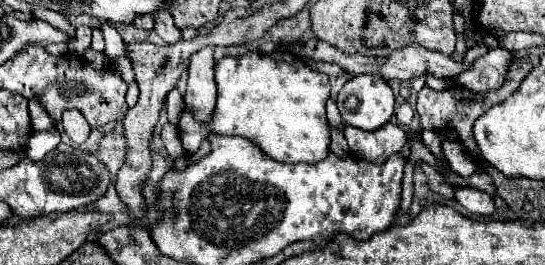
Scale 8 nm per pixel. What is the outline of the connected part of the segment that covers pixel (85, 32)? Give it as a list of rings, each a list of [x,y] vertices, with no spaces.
[[[79,25],[77,35],[75,35],[75,43],[69,43],[69,51],[83,57],[83,51],[89,45],[91,45],[91,27],[89,25]]]

